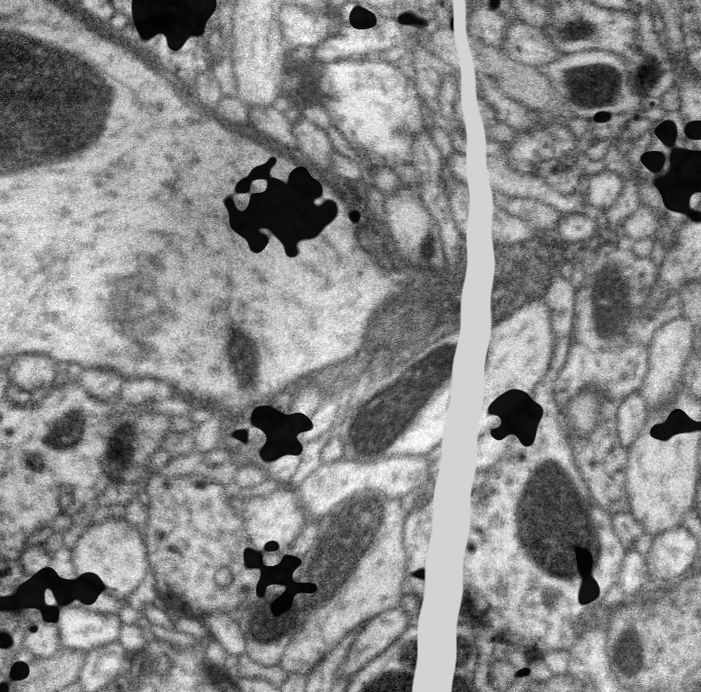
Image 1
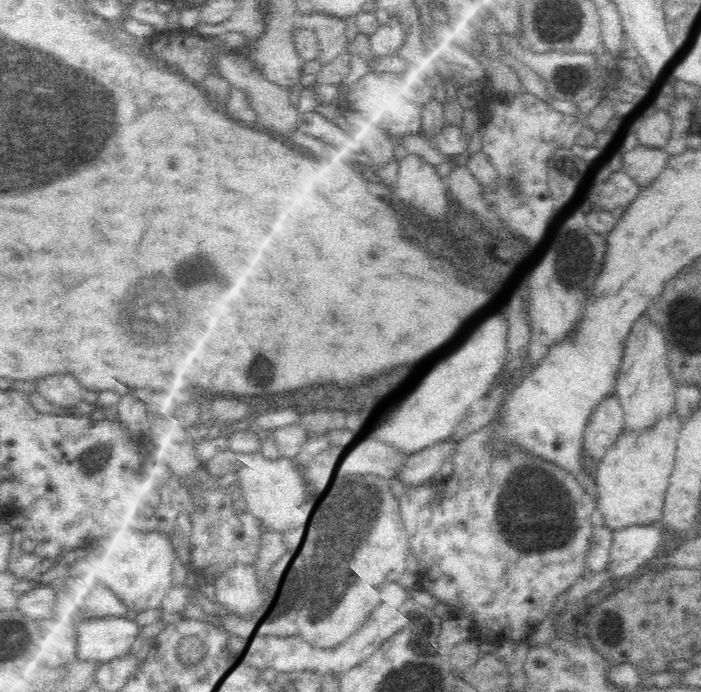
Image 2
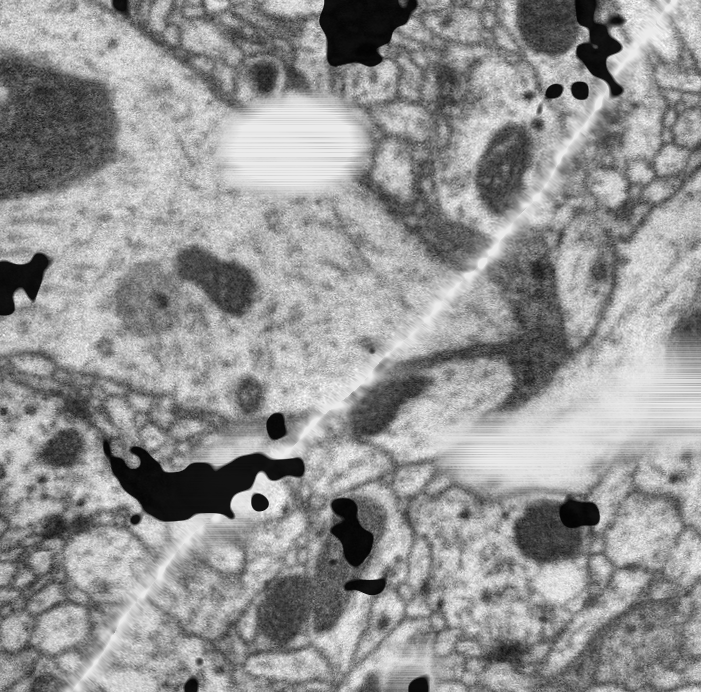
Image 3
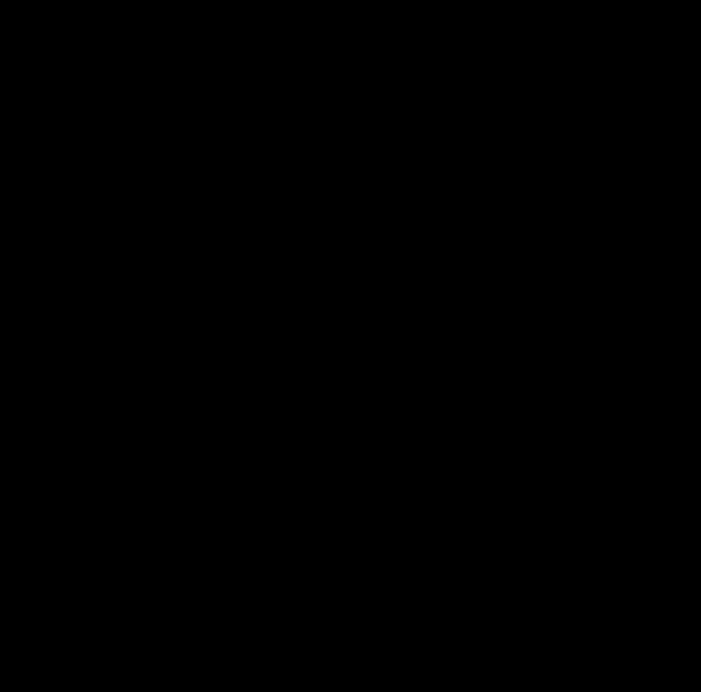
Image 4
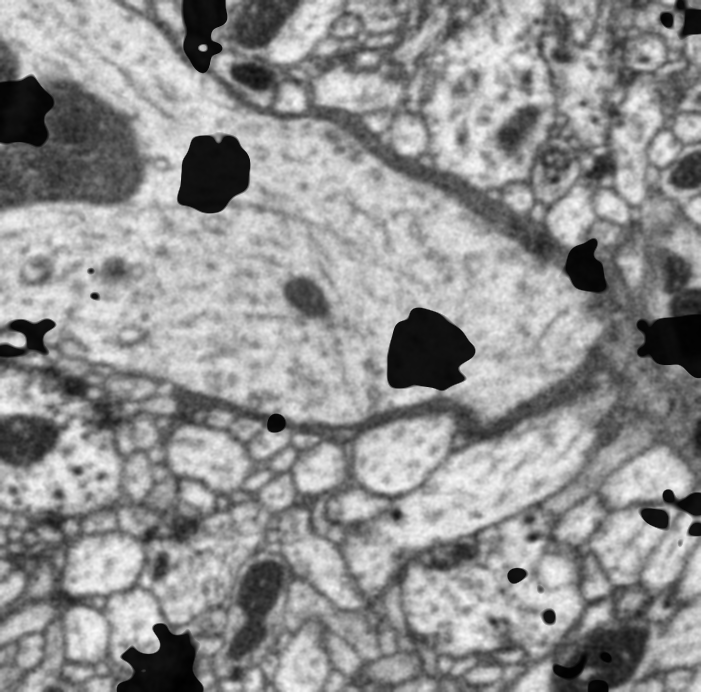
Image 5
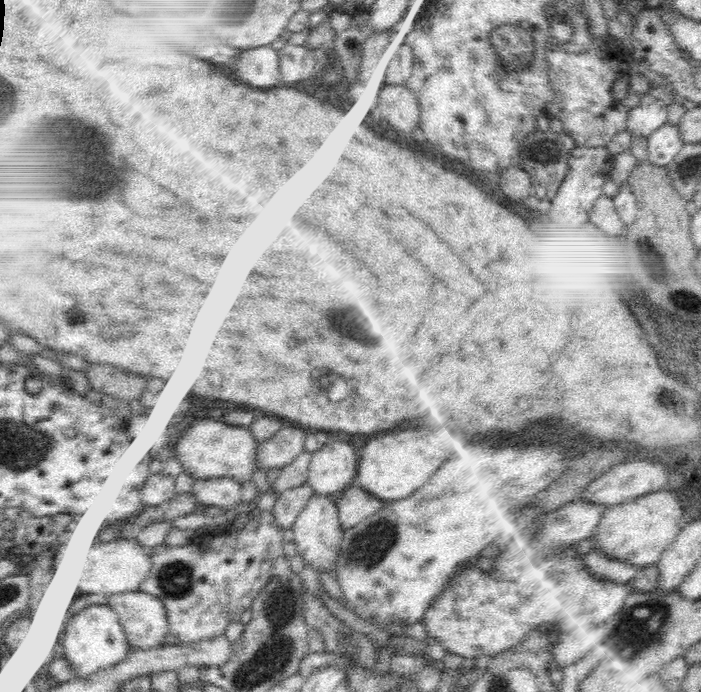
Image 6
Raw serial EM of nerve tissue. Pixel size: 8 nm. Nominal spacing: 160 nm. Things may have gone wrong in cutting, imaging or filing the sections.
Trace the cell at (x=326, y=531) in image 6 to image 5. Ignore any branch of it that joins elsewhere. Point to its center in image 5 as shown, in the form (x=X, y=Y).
(x=315, y=557)

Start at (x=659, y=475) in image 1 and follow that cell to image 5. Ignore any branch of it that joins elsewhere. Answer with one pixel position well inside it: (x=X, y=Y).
(x=625, y=540)

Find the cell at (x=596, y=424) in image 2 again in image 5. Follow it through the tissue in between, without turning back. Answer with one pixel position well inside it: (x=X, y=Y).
(x=576, y=525)

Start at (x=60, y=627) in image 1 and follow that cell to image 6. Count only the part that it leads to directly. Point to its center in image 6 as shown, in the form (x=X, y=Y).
(x=95, y=638)

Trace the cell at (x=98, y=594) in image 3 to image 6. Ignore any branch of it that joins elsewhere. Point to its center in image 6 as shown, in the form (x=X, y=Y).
(x=109, y=568)

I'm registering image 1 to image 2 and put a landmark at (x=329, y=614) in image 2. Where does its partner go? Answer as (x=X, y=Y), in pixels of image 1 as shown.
(x=314, y=635)

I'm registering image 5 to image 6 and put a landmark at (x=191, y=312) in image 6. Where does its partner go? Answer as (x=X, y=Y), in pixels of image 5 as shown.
(x=205, y=314)

